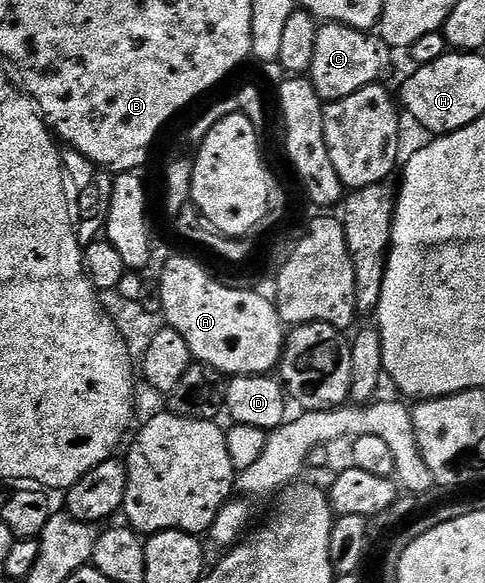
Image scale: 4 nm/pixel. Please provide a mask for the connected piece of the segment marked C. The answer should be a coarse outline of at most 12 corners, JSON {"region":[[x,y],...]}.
{"region":[[346,24],[318,27],[307,76],[322,101],[378,83],[391,49]]}

